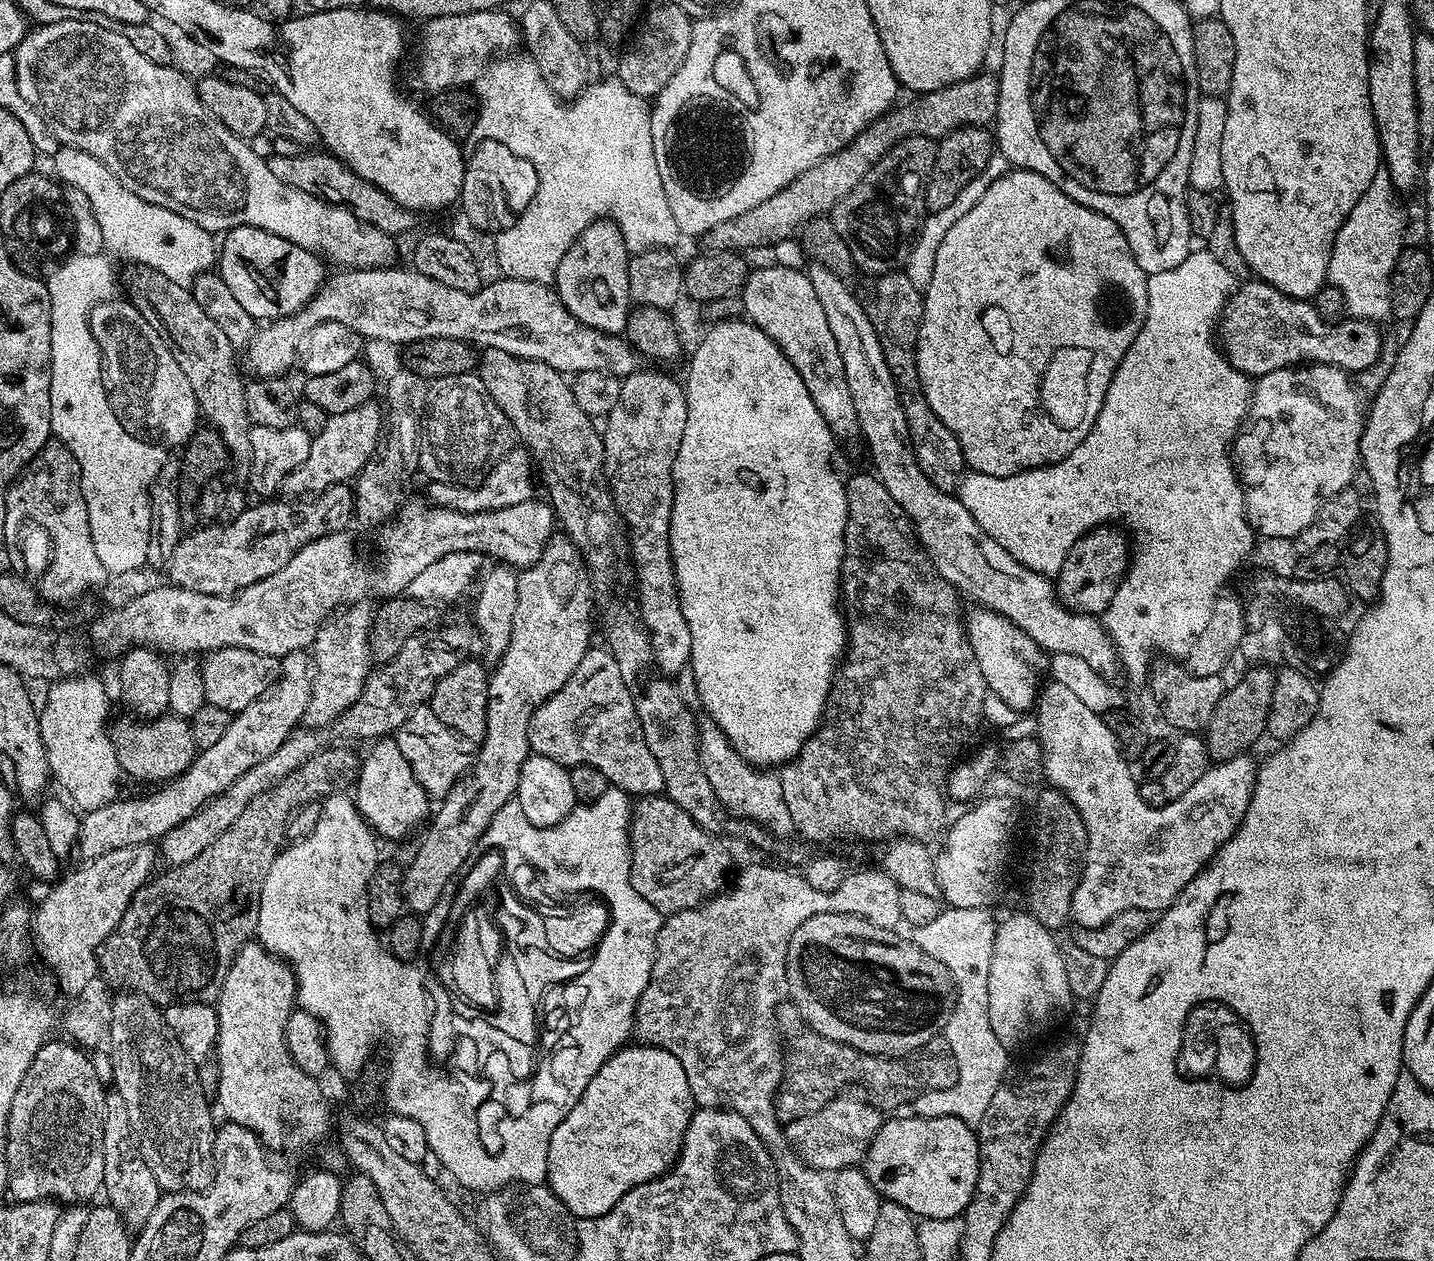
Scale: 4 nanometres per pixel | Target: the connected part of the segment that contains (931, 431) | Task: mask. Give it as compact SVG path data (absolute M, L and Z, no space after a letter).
M900 270L881 272L865 280L868 281L858 288L860 304L867 310L872 320L890 370L899 378L898 383L901 389L907 390L903 397L904 413L908 423L908 436L912 441L912 447L916 450L916 460L922 466L926 478L934 482L934 486L938 486L943 492L955 493L966 472L962 446L958 438L954 438L954 434L946 430L946 426L934 414L934 410L930 410L923 391L913 386L908 392L908 387L914 384L916 343L924 313L921 289L916 288L914 282L910 282L910 278Z

